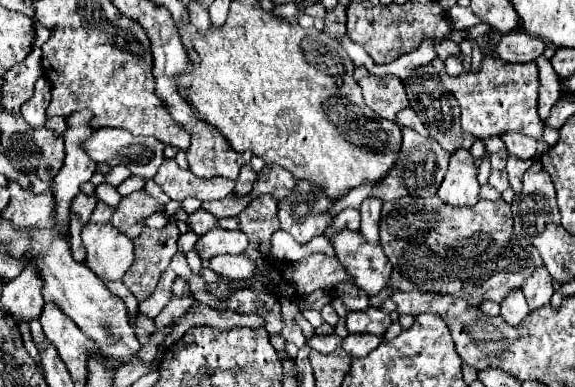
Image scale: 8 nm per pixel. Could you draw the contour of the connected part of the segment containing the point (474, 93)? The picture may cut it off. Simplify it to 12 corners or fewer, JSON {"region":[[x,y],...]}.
{"region":[[485,53],[439,75],[477,139],[541,139],[537,63]]}

